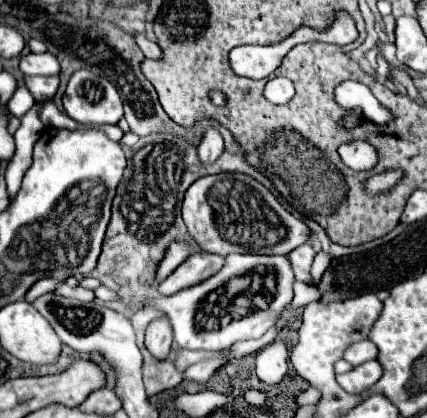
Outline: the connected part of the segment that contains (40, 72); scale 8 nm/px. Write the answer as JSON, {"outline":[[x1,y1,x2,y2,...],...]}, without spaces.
{"outline":[[30,52,20,58,20,70,26,76,58,76,60,64,50,52,44,52,44,54]]}

